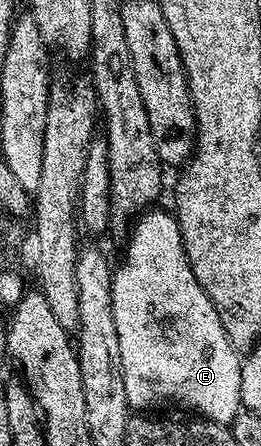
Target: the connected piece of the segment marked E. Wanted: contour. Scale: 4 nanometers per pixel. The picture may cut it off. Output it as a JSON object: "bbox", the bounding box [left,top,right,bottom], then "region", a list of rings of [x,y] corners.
{"bbox":[111,207,241,426],"region":[[[159,207],[152,208],[134,222],[127,243],[127,258],[124,259],[120,269],[118,266],[114,270],[111,279],[111,302],[113,303],[113,319],[117,323],[117,339],[121,339],[121,367],[125,375],[125,399],[128,406],[135,411],[159,411],[155,409],[171,409],[176,405],[179,409],[192,409],[195,412],[192,414],[200,418],[216,421],[219,425],[230,426],[241,412],[241,354],[233,347],[219,318],[219,310],[209,299],[209,295],[205,295],[201,283],[197,283],[193,275],[187,252],[183,249],[183,236],[179,230],[179,222],[170,212],[162,213]]]}

